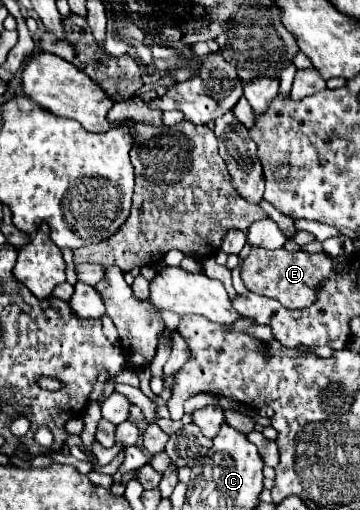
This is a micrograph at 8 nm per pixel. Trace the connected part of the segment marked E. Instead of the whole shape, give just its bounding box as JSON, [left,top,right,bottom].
[242,248,334,310]

